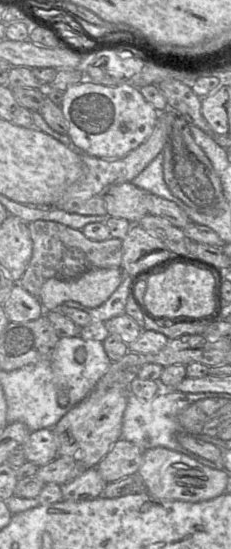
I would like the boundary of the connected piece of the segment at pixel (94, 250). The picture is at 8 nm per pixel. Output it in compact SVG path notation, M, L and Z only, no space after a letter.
M36 220L28 223L32 240L32 256L19 284L36 298L44 282L50 278L72 280L97 268L121 267L122 239L104 241L87 238L80 229L56 221Z

